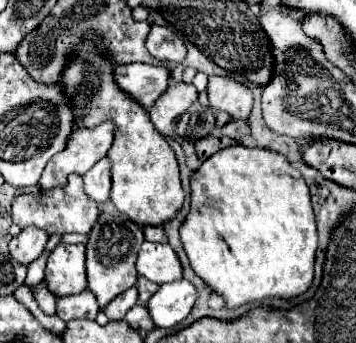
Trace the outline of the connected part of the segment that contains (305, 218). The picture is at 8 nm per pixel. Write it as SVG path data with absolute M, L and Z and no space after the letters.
M243 144L227 146L207 158L199 170L193 172L189 186L191 210L179 230L181 242L195 274L219 292L227 306L237 308L267 296L295 298L311 286L317 250L315 216L303 176L299 170L293 170L283 154L263 148L247 148Z

